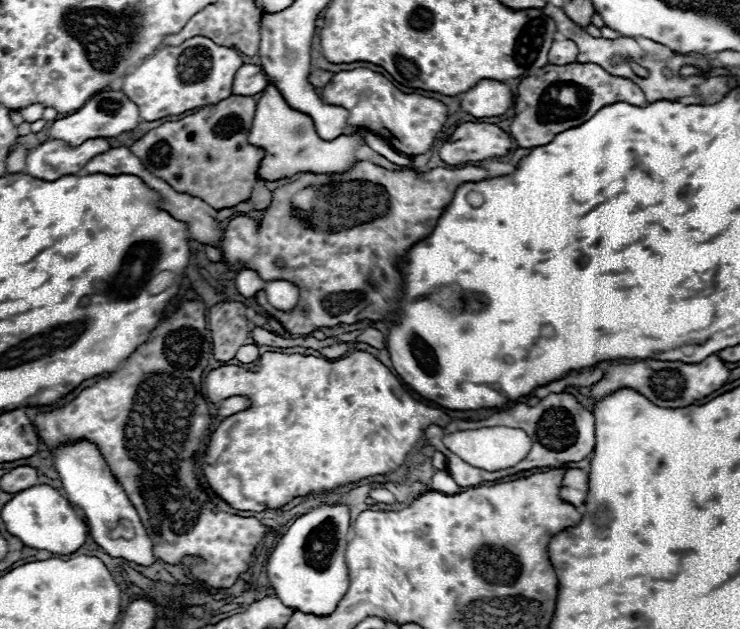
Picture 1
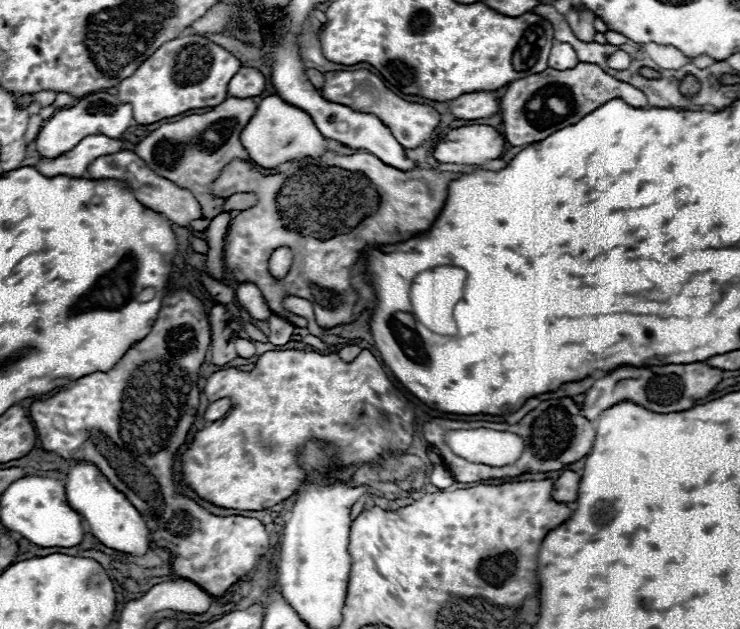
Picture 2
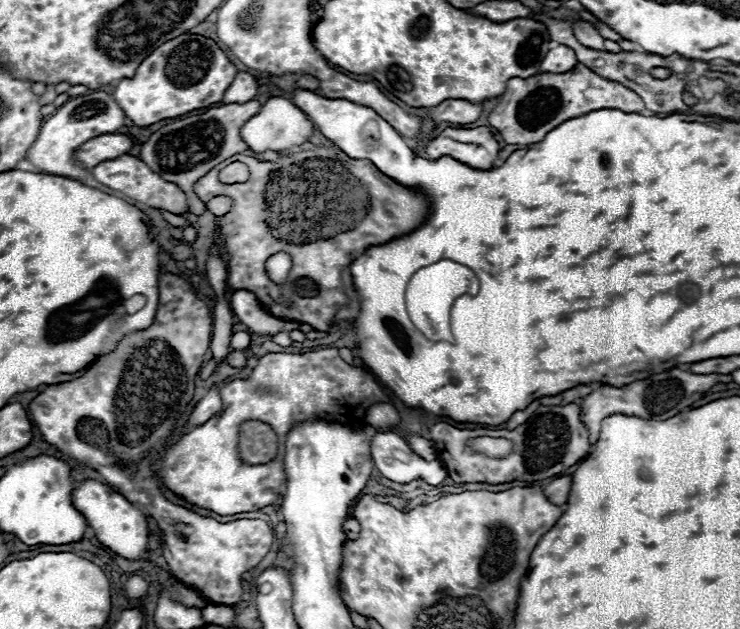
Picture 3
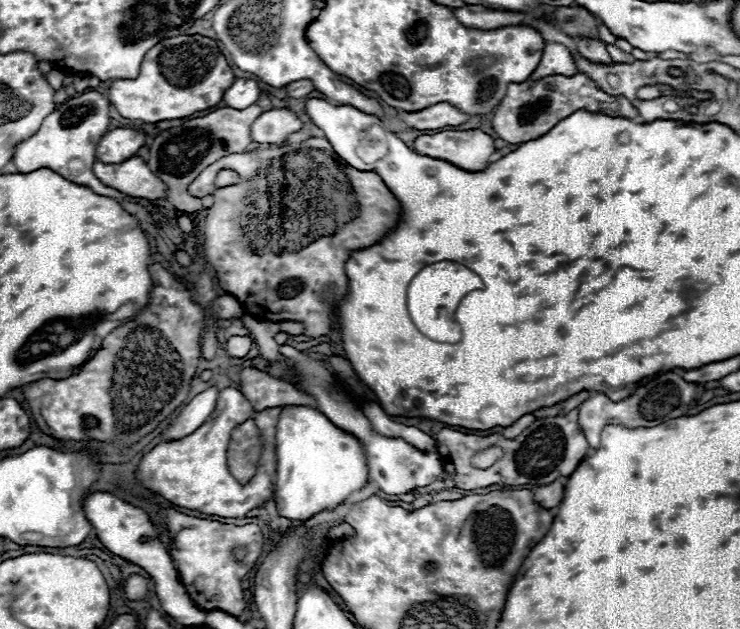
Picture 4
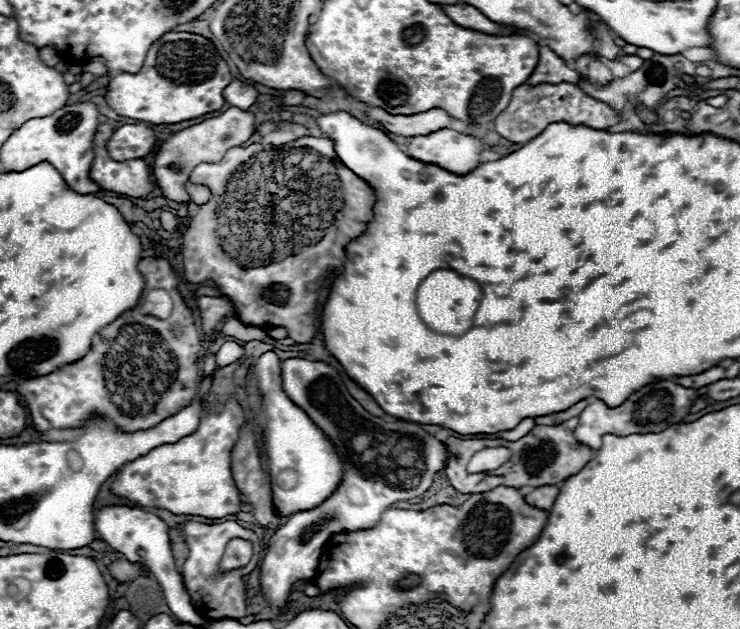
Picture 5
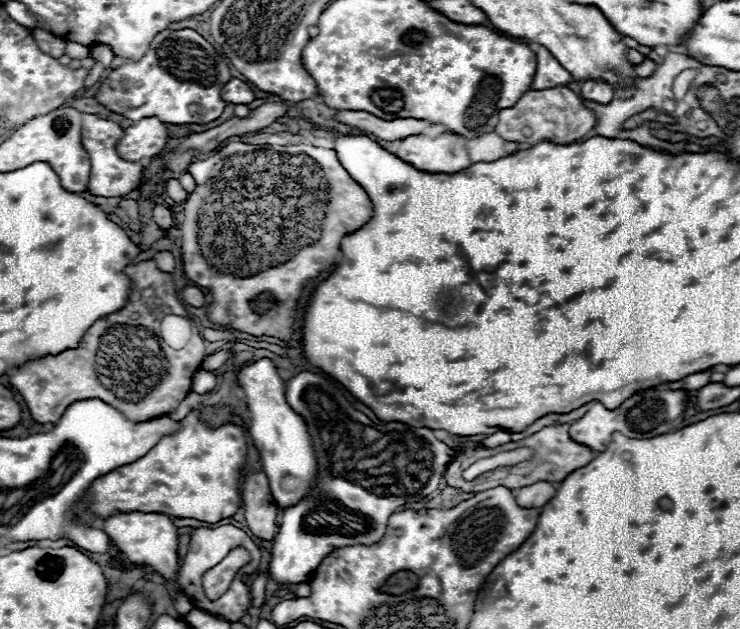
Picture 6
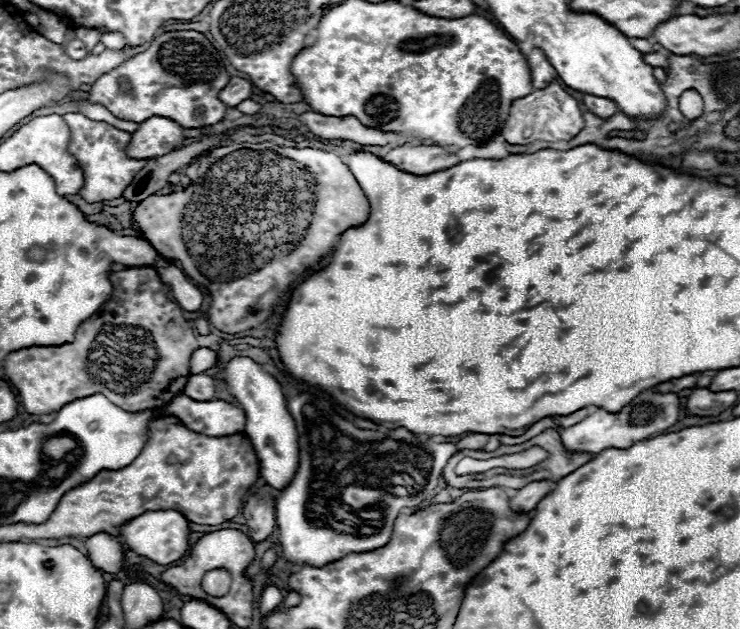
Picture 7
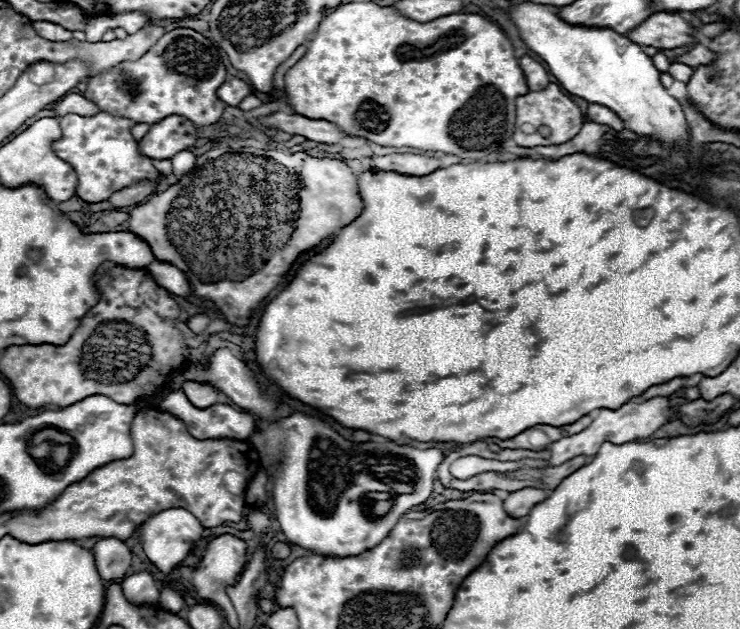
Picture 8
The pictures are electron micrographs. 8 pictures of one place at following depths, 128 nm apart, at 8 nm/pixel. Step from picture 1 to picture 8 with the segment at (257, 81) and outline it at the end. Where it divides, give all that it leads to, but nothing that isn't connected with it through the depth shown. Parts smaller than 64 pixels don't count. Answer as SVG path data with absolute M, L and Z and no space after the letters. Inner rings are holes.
M228 76L228 80L218 88L216 94L228 106L238 106L242 102L242 98L246 98L250 92L252 92L252 88L244 80Z

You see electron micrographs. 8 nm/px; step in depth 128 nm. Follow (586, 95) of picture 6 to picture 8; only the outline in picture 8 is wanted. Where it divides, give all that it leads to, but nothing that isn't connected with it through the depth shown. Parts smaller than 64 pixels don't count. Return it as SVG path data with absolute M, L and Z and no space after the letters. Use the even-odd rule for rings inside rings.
M590 104L588 106L588 120L590 122L596 122L596 124L608 124L616 132L622 132L624 130L624 122L610 108L600 106L600 104Z

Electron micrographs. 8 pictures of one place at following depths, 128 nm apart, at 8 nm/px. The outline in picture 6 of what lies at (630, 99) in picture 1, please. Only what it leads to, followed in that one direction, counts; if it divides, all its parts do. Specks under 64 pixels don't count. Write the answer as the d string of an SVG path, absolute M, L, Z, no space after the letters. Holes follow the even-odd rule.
M554 86L546 90L528 90L512 108L500 110L496 134L510 142L538 144L542 140L550 140L556 144L568 144L590 132L594 124L594 114L588 108L584 108L582 98L578 98L576 92L572 92L566 86Z

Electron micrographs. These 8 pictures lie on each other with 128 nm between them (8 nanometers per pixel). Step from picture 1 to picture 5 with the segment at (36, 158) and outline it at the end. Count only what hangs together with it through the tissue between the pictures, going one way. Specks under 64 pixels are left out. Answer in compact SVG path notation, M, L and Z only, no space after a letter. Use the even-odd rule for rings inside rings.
M146 122L124 124L122 128L114 130L112 138L106 144L108 154L118 162L142 158L150 154L154 146L156 146L156 134Z

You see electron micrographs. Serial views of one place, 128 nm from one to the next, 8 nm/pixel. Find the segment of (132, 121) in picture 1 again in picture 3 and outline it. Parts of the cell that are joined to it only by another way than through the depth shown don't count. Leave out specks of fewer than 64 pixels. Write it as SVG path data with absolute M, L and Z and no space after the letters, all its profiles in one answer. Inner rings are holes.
M92 92L86 96L70 98L50 118L42 122L38 138L26 152L26 160L34 164L36 168L50 172L50 174L58 174L64 178L86 178L88 170L80 162L74 160L76 148L96 136L118 132L118 128L124 126L124 120L126 120L126 114L116 104L114 96L106 92Z

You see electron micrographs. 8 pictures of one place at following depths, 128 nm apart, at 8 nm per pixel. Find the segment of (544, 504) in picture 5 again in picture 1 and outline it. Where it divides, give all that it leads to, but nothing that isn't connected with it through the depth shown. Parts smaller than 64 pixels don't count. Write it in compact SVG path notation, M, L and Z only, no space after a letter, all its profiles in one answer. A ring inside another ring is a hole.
M566 470L564 484L560 488L560 498L568 500L572 506L582 506L588 494L588 474L584 470Z

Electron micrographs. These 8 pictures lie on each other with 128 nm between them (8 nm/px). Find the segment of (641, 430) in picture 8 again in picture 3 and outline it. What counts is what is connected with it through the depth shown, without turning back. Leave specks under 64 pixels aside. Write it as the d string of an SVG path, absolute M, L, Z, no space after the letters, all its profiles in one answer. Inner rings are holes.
M670 368L666 372L652 374L646 380L632 382L624 388L612 388L612 386L602 384L598 390L588 394L580 402L580 418L582 418L584 426L588 428L590 444L596 444L598 432L600 432L600 422L604 418L614 416L614 414L624 414L624 416L640 416L644 420L668 420L668 418L688 410L716 382L718 382L718 374L704 376L704 374L692 374L692 372L686 372L686 370L680 370L680 368Z

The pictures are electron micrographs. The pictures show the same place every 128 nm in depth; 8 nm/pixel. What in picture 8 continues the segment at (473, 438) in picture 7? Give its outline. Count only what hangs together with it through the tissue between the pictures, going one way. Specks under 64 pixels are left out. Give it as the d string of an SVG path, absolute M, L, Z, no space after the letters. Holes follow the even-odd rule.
M588 414L588 416L582 416L580 420L576 420L574 424L566 424L566 426L560 426L560 428L538 424L534 428L528 428L520 436L510 438L510 440L486 438L484 441L488 444L498 444L500 448L510 448L510 450L518 450L518 448L544 450L544 448L548 448L548 444L552 444L552 440L560 440L560 436L572 436L572 432L580 432L580 428L588 428L592 418L594 416Z

